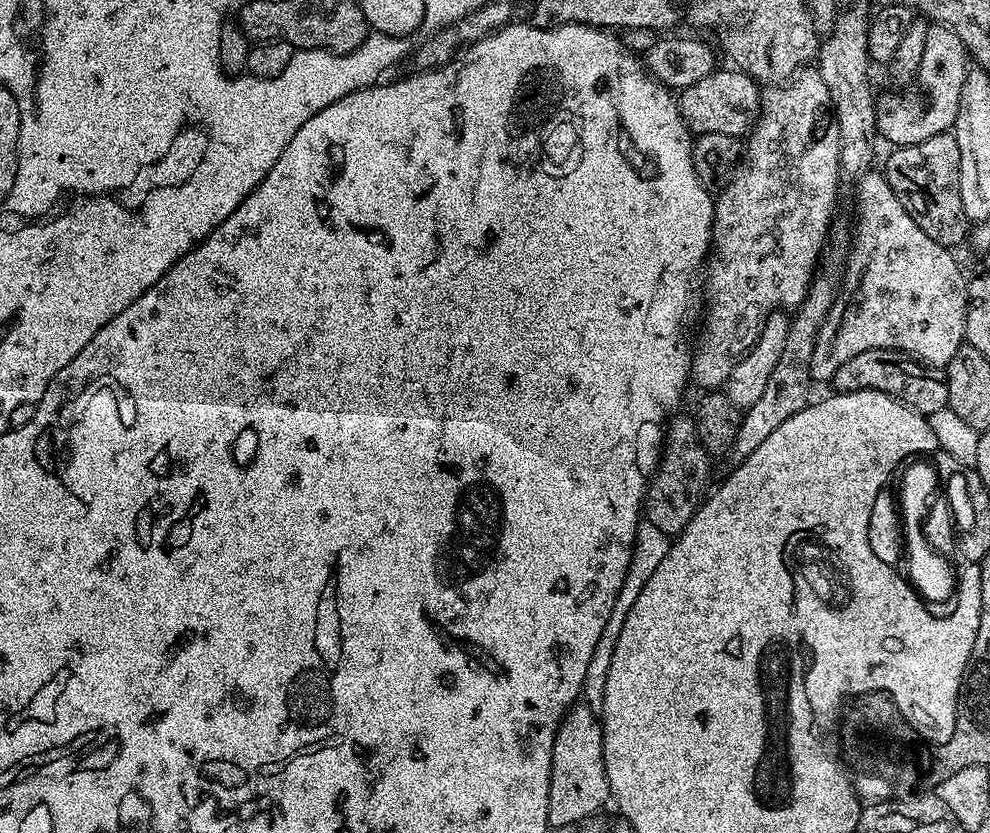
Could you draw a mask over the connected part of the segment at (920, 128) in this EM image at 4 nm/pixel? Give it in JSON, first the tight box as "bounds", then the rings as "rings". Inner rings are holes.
{"bounds":[876,24,970,146],"rings":[[[932,24],[914,87],[907,94],[896,94],[900,96],[879,97],[876,106],[877,133],[883,139],[885,136],[889,145],[903,146],[926,142],[926,138],[934,138],[949,131],[960,112],[962,86],[966,82],[969,67],[970,53],[956,30],[943,24]],[[908,94],[909,96],[904,96]]]}

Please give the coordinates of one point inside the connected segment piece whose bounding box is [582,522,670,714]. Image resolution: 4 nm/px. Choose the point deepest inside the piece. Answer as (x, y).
(651, 546)

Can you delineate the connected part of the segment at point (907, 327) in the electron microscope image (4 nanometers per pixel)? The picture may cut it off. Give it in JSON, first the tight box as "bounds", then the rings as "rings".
{"bounds":[812,170,969,382],"rings":[[[869,170],[859,177],[858,183],[860,185],[856,188],[856,252],[849,254],[848,269],[845,270],[844,280],[842,276],[842,283],[838,288],[840,316],[839,312],[833,315],[828,323],[822,326],[820,335],[816,337],[816,349],[812,355],[812,379],[816,382],[820,382],[820,380],[831,381],[832,375],[836,373],[838,366],[842,366],[842,362],[854,358],[854,354],[862,354],[862,350],[874,350],[875,348],[892,348],[895,352],[905,352],[907,356],[922,364],[937,370],[943,369],[950,362],[950,358],[954,358],[954,354],[958,354],[960,345],[965,343],[964,331],[966,330],[966,314],[968,313],[969,277],[964,276],[959,262],[952,257],[954,255],[953,249],[934,242],[934,238],[930,238],[930,234],[926,234],[926,230],[922,230],[922,226],[918,226],[918,222],[914,222],[914,218],[910,218],[910,214],[906,214],[906,206],[902,206],[902,202],[898,202],[894,190],[888,185],[887,176],[879,171]]]}

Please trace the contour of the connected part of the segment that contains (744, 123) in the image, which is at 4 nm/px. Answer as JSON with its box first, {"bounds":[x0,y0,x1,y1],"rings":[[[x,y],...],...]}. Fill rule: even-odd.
{"bounds":[679,71,761,138],"rings":[[[731,71],[711,72],[706,78],[702,78],[702,82],[694,82],[694,86],[679,93],[680,112],[684,115],[685,124],[693,133],[721,132],[727,136],[744,138],[752,131],[760,115],[761,89],[756,89],[759,88],[757,81],[747,72]]]}

